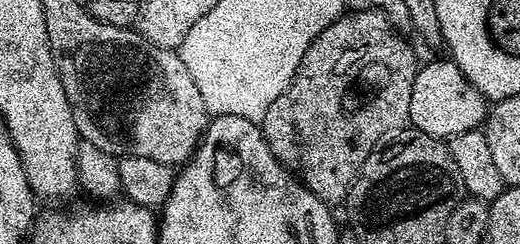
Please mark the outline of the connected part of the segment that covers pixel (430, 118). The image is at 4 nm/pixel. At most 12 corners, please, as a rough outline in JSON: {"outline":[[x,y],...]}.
{"outline":[[443,57],[419,66],[409,126],[449,141],[487,100]]}

